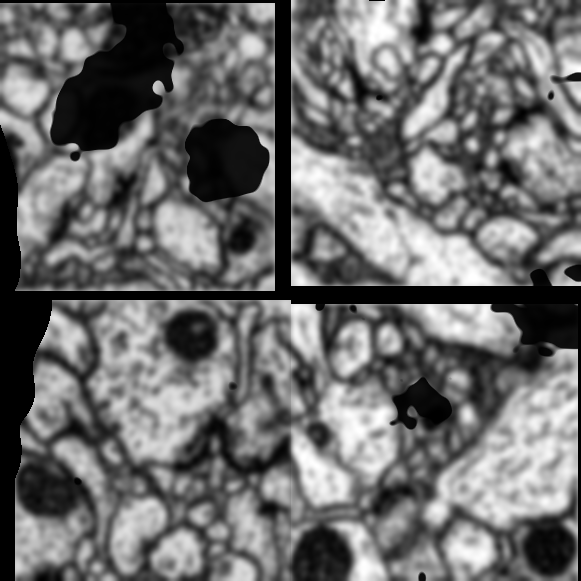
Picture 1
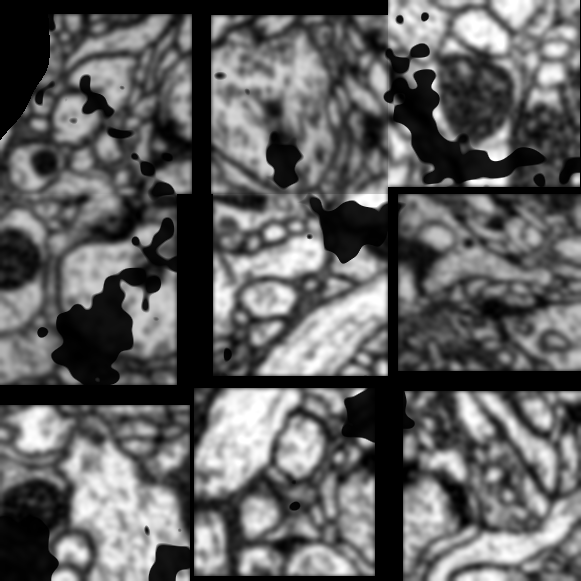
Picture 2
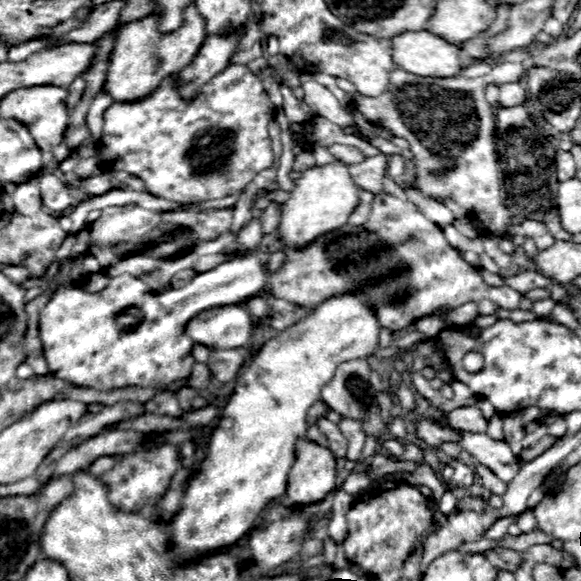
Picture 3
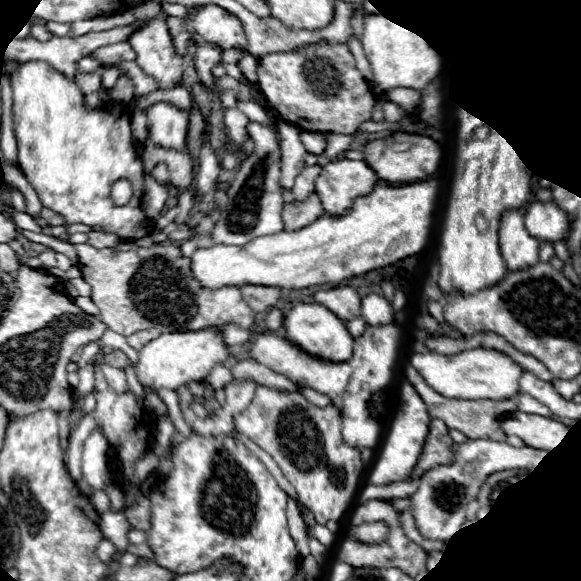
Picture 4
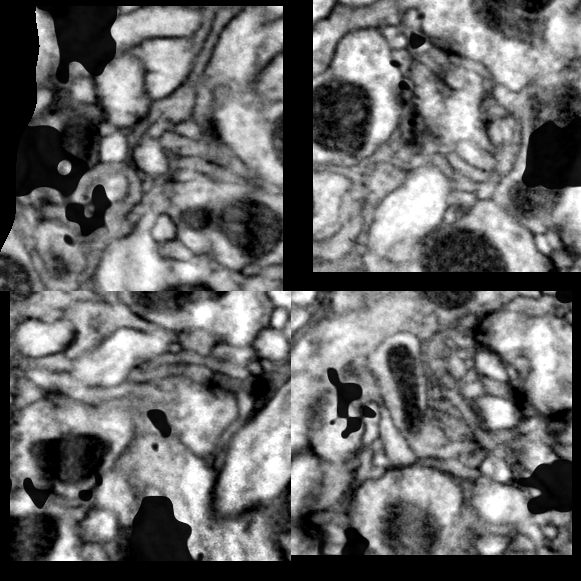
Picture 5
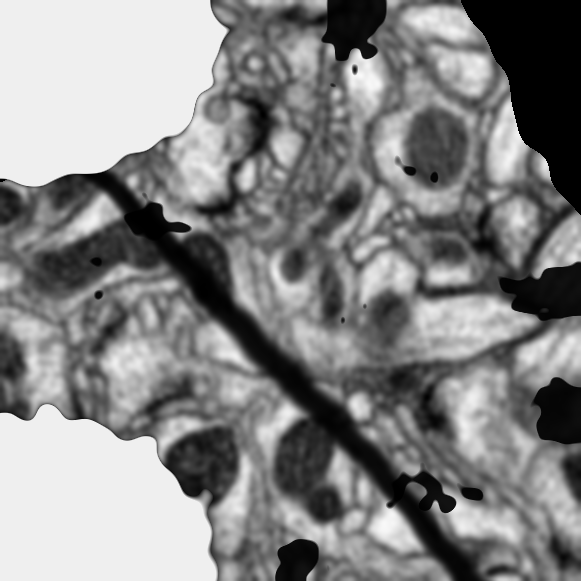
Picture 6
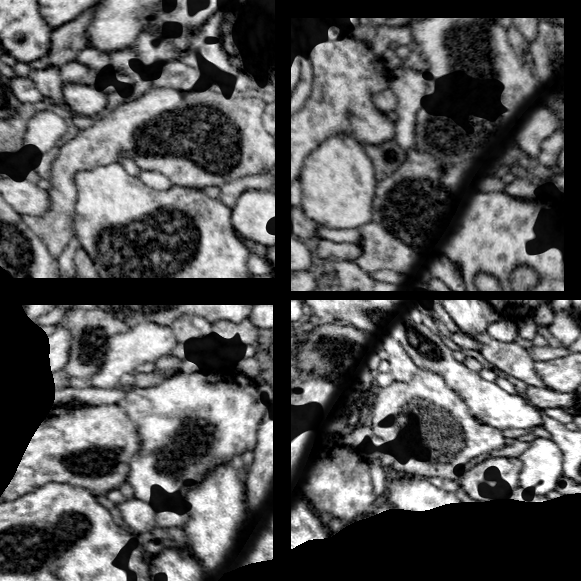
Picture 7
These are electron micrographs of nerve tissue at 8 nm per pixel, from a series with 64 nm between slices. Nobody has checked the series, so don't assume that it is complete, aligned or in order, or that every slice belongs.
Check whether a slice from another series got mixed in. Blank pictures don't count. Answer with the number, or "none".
none

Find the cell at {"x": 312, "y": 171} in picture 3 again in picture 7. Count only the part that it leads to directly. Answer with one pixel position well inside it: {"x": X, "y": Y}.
{"x": 336, "y": 187}

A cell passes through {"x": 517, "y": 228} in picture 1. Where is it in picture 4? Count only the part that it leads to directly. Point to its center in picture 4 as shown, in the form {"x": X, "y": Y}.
{"x": 340, "y": 182}

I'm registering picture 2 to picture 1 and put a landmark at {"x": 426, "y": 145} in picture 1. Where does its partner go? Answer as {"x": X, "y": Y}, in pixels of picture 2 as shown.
{"x": 442, "y": 361}

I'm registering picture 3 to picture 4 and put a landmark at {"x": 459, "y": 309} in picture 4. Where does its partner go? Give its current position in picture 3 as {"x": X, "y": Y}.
{"x": 70, "y": 482}

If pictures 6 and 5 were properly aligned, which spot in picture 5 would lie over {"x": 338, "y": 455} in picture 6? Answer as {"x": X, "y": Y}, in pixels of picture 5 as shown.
{"x": 224, "y": 251}

